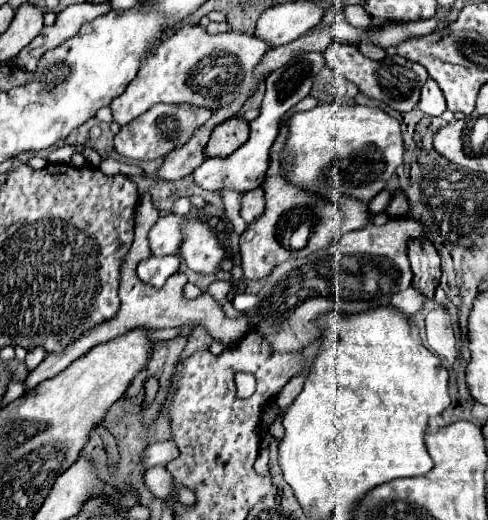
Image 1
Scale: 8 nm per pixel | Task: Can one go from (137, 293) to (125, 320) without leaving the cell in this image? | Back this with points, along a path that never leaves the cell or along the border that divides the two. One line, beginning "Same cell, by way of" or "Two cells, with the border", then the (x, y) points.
Same cell, by way of (132, 306)

